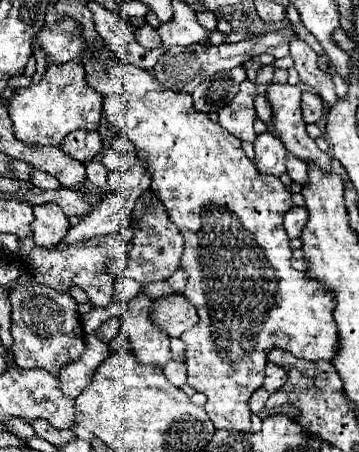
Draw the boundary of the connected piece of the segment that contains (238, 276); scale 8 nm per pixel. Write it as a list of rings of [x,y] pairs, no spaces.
[[[63,17],[55,23],[45,23],[31,41],[33,49],[43,49],[47,65],[63,65],[71,59],[81,59],[91,89],[103,95],[103,117],[109,125],[119,129],[121,135],[133,141],[137,159],[145,163],[151,173],[151,191],[163,201],[171,221],[185,237],[181,271],[187,273],[183,295],[195,305],[199,323],[183,333],[181,341],[187,347],[187,383],[207,395],[205,411],[215,429],[229,429],[251,433],[249,397],[263,385],[265,379],[265,353],[281,347],[295,357],[309,361],[331,361],[337,351],[337,329],[333,321],[333,297],[307,273],[291,267],[289,237],[283,229],[283,215],[293,205],[291,193],[279,177],[257,173],[253,161],[241,149],[241,141],[231,137],[219,123],[211,121],[207,113],[193,113],[193,99],[187,93],[171,93],[159,85],[151,71],[135,65],[123,65],[103,45],[93,47],[83,37],[83,27],[75,19]]]

